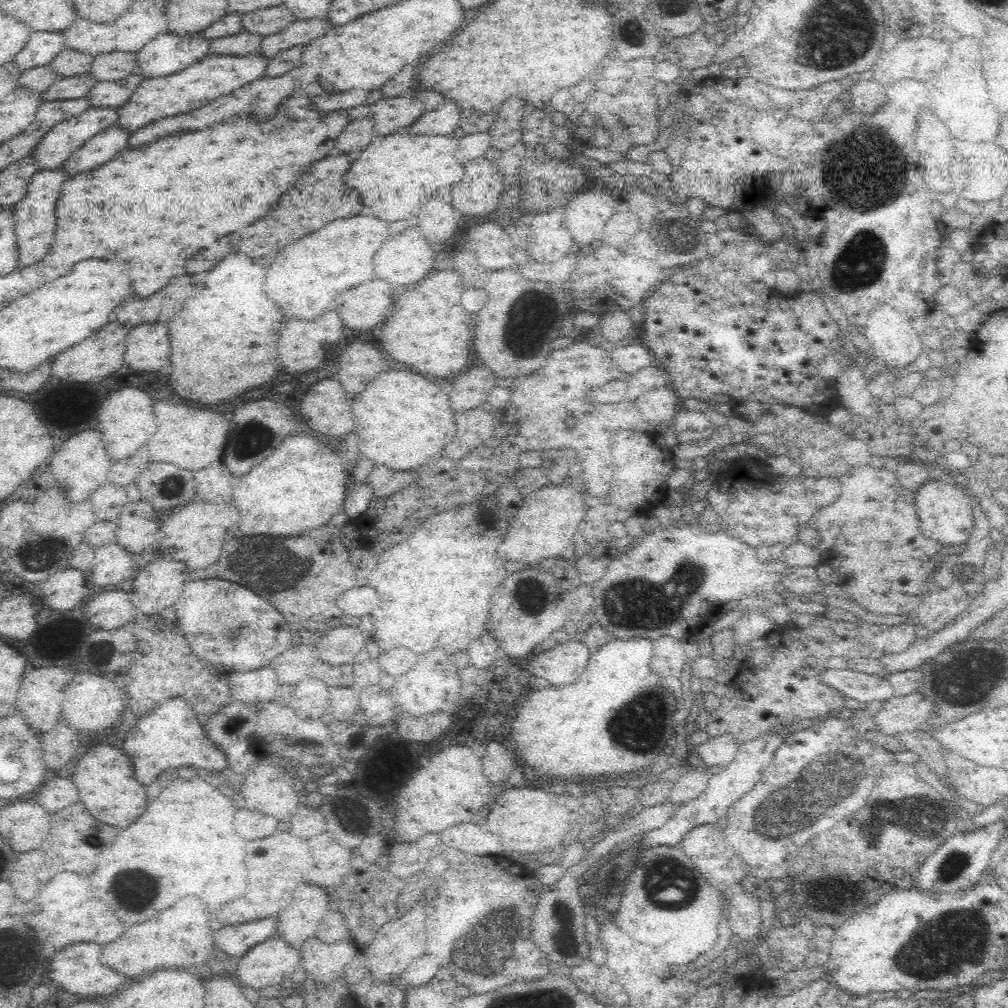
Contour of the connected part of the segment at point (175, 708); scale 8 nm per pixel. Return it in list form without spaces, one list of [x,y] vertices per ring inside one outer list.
[[[184,698],[166,700],[158,708],[154,708],[148,716],[142,716],[134,724],[134,728],[130,728],[122,748],[134,764],[136,780],[146,786],[152,784],[156,776],[168,768],[196,766],[206,770],[222,770],[228,766],[224,751],[219,747],[216,750],[216,746],[208,740],[200,722],[196,720],[192,704],[188,704]]]

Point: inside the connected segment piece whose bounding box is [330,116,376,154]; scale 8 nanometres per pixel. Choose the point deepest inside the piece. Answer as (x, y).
(357, 135)

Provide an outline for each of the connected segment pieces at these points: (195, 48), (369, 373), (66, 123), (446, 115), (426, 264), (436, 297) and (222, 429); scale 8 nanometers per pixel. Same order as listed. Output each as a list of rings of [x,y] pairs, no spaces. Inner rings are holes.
[[[200,31],[188,32],[184,36],[173,32],[158,34],[137,51],[137,72],[146,79],[180,72],[206,56],[211,42],[211,38],[204,38]]]
[[[354,342],[342,350],[338,364],[340,384],[346,392],[358,394],[382,370],[382,354],[364,342]]]
[[[91,106],[88,110],[79,116],[63,120],[53,126],[39,142],[39,145],[34,149],[33,157],[38,170],[51,170],[57,167],[62,167],[63,162],[66,162],[74,152],[84,146],[84,143],[105,128],[116,124],[119,119],[118,107],[95,107]]]
[[[456,102],[442,106],[440,110],[434,112],[426,112],[418,122],[414,122],[410,126],[410,134],[450,134],[458,128],[458,120],[460,120],[460,108]]]
[[[418,226],[402,230],[382,244],[374,256],[374,272],[390,284],[414,284],[434,264],[434,252]]]
[[[442,270],[440,282],[436,276],[428,276],[422,284],[394,302],[392,316],[384,324],[384,350],[396,362],[410,364],[418,372],[438,378],[448,378],[468,364],[472,320],[460,306],[460,284],[462,282],[454,270]],[[432,288],[436,288],[438,294],[430,292]]]
[[[164,400],[154,404],[154,414],[158,418],[158,432],[148,440],[148,450],[154,462],[172,462],[186,470],[200,470],[222,458],[230,432],[230,420],[226,420],[222,414],[170,404]]]

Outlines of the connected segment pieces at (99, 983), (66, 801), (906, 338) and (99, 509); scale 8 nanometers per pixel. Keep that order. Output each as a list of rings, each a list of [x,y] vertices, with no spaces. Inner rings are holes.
[[[94,942],[72,944],[70,950],[62,950],[60,954],[56,954],[52,958],[52,964],[50,964],[50,976],[52,976],[52,980],[56,980],[64,988],[68,988],[70,992],[80,994],[80,996],[106,996],[106,994],[112,994],[126,980],[124,974],[118,976],[108,966],[100,964],[100,946],[96,946]]]
[[[56,778],[48,782],[46,786],[40,788],[36,796],[36,802],[42,804],[48,812],[58,812],[76,800],[78,800],[78,790],[74,782],[70,782],[68,778]]]
[[[886,304],[868,314],[862,329],[862,336],[873,350],[872,356],[882,358],[888,366],[908,366],[920,354],[920,338],[910,328],[908,318]]]
[[[114,483],[96,489],[91,495],[95,514],[104,521],[112,521],[119,518],[126,499],[124,486]]]

